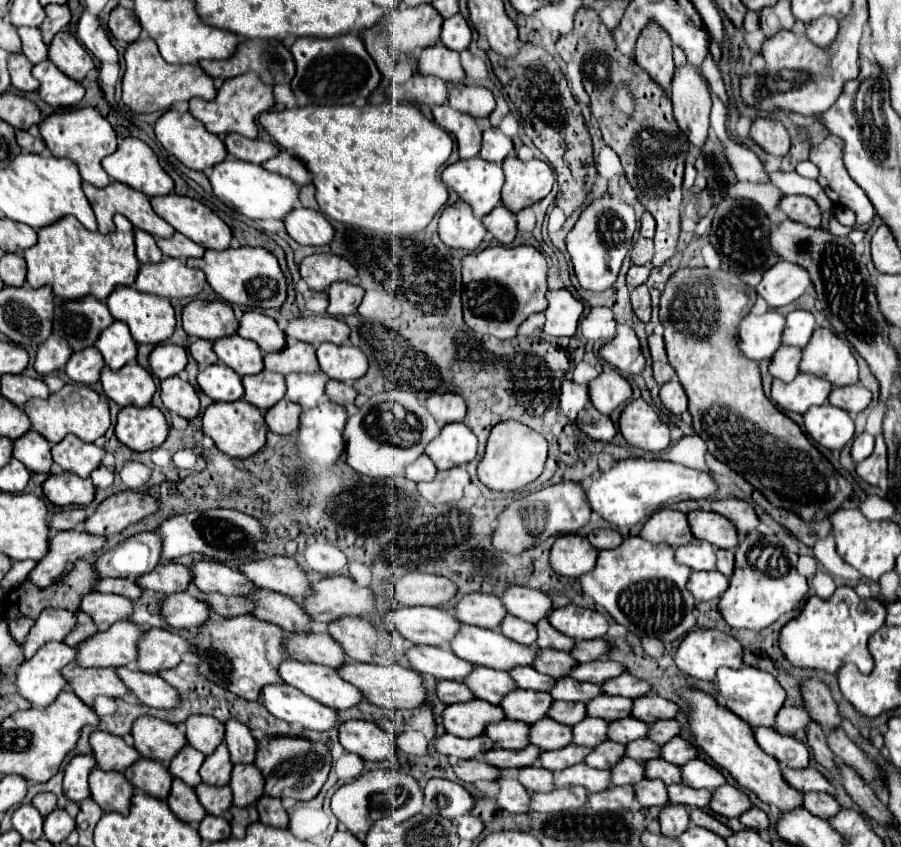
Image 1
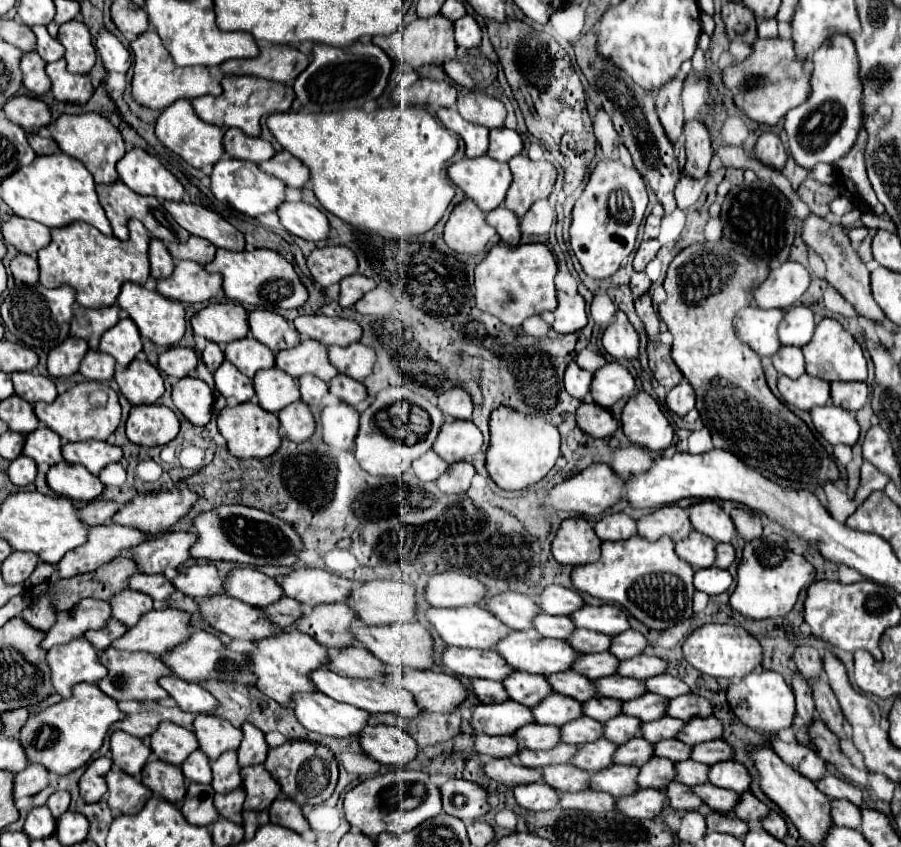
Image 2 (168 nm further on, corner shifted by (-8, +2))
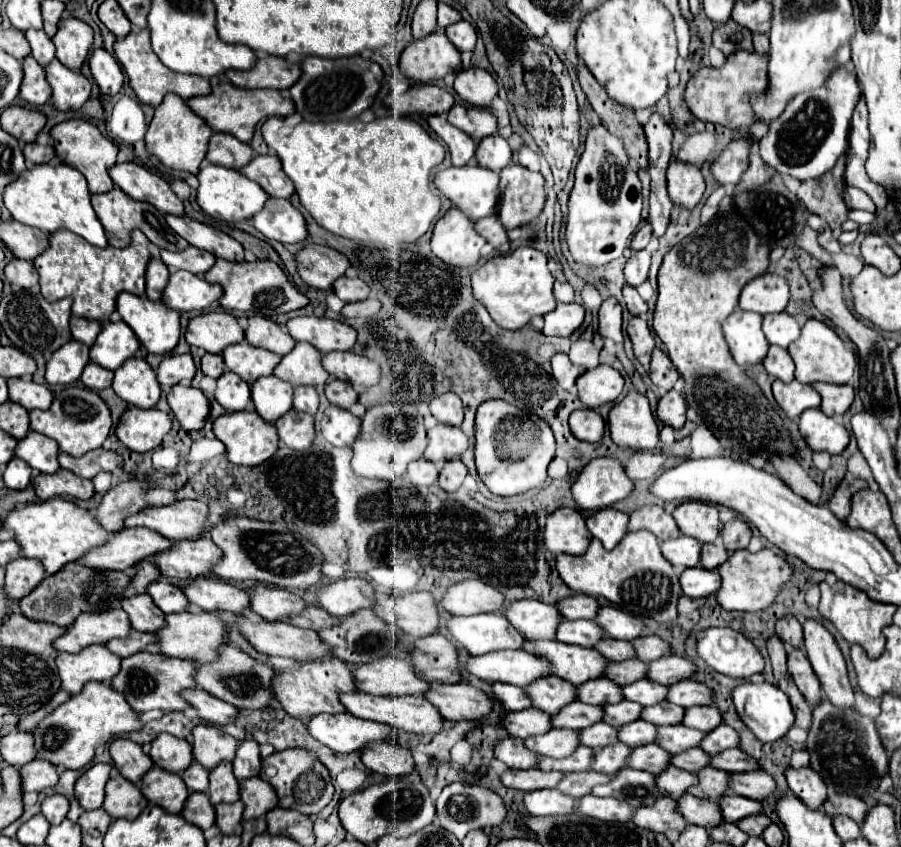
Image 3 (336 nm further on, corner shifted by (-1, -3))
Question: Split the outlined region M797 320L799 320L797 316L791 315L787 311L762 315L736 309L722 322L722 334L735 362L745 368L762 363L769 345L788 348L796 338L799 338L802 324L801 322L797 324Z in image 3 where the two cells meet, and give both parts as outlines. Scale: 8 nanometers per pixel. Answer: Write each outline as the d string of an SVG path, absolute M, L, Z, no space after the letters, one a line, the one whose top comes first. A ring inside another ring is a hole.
M736 309L722 322L722 334L739 366L747 367L763 362L769 342L762 332L763 315Z
M787 311L763 315L762 332L769 345L774 344L781 348L788 348L796 338L799 338L802 324L797 324L797 316Z

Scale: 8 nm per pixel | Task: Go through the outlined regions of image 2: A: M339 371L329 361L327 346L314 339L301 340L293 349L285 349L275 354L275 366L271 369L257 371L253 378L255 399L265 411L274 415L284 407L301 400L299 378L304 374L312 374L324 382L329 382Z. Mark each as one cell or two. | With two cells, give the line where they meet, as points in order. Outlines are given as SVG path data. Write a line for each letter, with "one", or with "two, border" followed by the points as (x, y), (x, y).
A: two, border (274, 366), (286, 372), (298, 378)

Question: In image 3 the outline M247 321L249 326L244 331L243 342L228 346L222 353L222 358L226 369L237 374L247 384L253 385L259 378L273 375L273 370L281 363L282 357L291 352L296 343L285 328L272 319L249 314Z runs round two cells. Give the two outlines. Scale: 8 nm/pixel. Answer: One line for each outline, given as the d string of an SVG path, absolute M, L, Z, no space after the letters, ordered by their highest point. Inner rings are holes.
M249 314L248 328L244 331L245 341L251 346L264 348L284 357L293 350L295 340L282 325L267 317Z
M245 340L228 346L222 353L222 358L226 369L237 374L249 385L253 385L261 377L273 375L273 370L282 359L278 354L251 346Z

